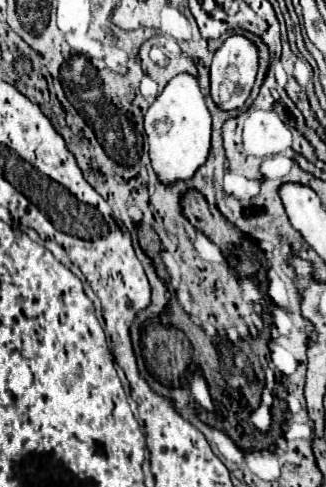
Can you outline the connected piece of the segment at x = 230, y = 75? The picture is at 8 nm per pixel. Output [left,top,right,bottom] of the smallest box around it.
[211,34,259,110]

